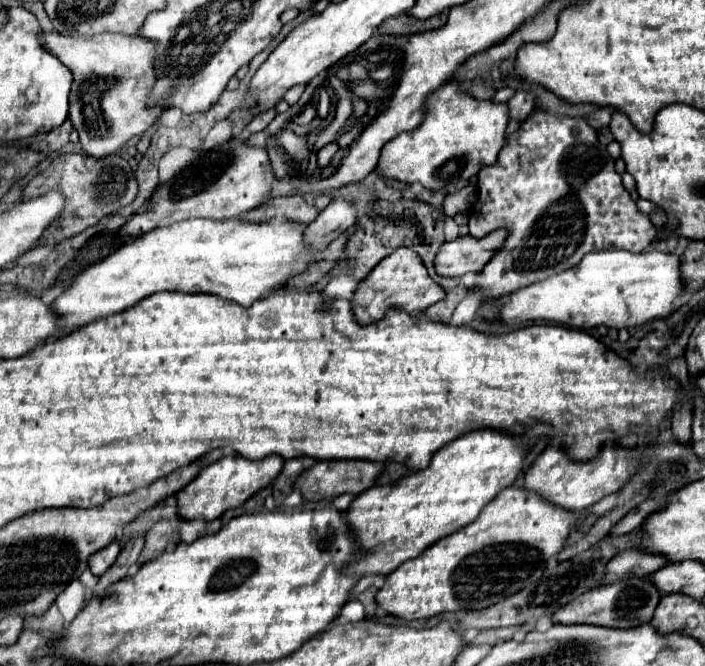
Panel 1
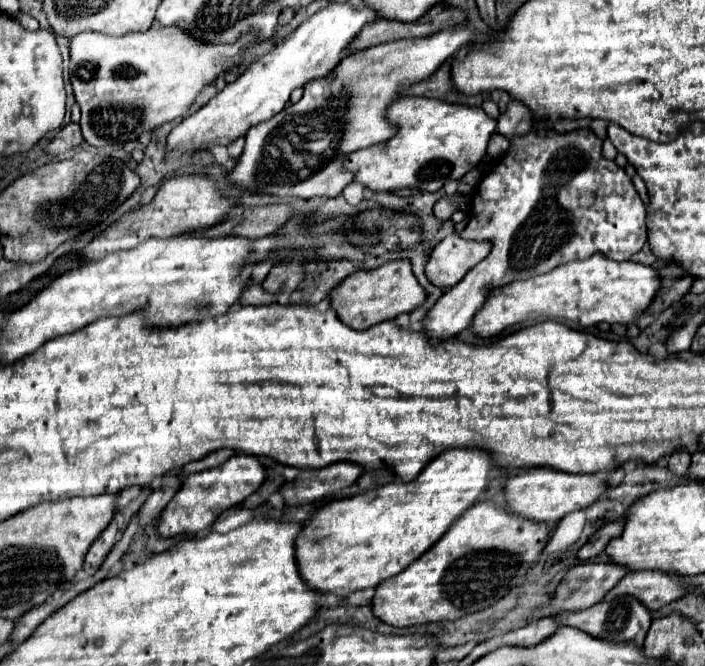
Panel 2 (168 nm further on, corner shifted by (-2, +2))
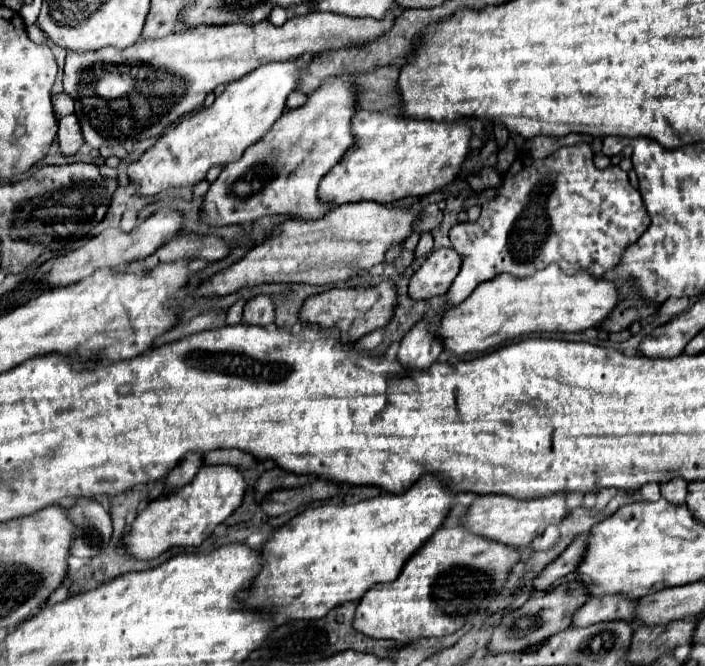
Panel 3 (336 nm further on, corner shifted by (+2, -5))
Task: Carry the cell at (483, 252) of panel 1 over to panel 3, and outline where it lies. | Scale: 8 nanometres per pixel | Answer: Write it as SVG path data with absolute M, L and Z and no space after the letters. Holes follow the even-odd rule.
M447 247L433 251L425 263L413 273L409 281L409 295L413 299L431 299L445 295L461 269L463 257Z

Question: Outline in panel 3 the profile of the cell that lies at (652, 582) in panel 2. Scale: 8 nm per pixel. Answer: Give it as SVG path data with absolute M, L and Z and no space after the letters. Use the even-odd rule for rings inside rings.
M617 593L617 595L605 595L605 597L589 597L587 603L575 613L573 625L575 627L587 627L599 621L611 621L611 619L635 619L635 607L637 601Z

